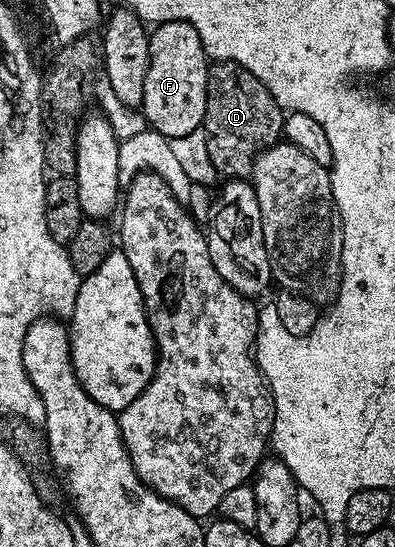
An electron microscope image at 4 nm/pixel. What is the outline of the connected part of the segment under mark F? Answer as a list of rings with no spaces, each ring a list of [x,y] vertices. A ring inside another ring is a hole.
[[[165,21],[151,30],[148,39],[148,70],[142,112],[153,130],[169,139],[199,130],[208,106],[209,54],[204,52],[198,31],[186,21]]]

